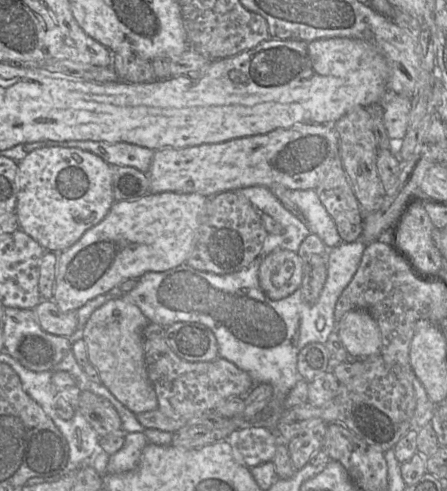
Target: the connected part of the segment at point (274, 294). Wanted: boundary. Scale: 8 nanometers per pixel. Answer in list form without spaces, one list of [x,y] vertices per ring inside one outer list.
[[[275,249],[262,259],[258,277],[266,296],[280,300],[300,288],[303,262],[297,252]]]

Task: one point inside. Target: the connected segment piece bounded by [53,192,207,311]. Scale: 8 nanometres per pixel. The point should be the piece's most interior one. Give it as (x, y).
(157, 232)

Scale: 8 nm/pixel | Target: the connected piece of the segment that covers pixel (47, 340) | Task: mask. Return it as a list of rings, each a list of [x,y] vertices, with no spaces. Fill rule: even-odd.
[[[5,307],[4,310],[4,350],[27,369],[35,372],[53,370],[53,367],[72,349],[73,338],[44,331],[34,309]]]

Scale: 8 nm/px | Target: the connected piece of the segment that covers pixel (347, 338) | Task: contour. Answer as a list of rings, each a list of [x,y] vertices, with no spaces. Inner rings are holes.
[[[367,310],[348,311],[337,323],[336,331],[352,359],[381,354],[380,329]]]

